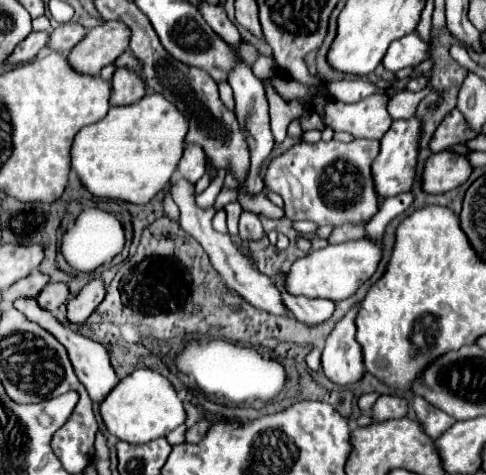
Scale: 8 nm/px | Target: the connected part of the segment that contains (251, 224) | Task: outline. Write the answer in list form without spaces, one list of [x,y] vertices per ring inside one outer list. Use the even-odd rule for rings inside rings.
[[[242,212],[240,216],[240,238],[242,242],[260,242],[266,236],[260,218],[252,212]]]

